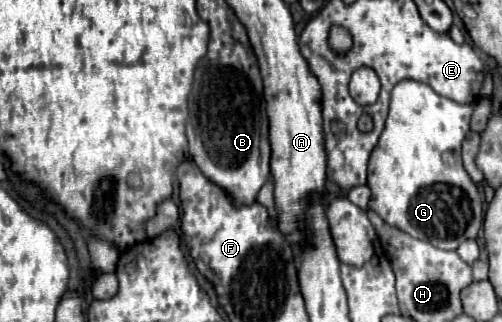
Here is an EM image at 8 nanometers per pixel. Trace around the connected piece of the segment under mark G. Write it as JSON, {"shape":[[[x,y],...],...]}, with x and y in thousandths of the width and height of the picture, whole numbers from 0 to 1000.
{"shape":[[[805,245],[789,258],[777,307],[777,351],[769,394],[741,469],[733,500],[733,581],[741,593],[733,649],[749,655],[773,699],[785,699],[825,742],[853,748],[873,773],[908,773],[928,742],[948,742],[952,711],[960,705],[960,624],[944,562],[920,519],[916,450],[936,407],[940,326],[916,326],[900,307],[888,307],[861,283],[861,270]]]}

